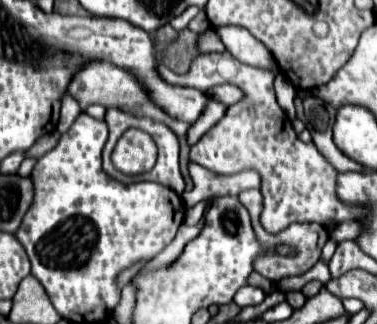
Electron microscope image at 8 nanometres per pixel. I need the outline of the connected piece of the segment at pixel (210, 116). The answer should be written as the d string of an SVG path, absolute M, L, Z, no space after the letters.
M211 100L207 104L205 112L201 114L201 118L191 126L191 132L187 133L187 140L190 147L196 144L211 126L215 126L225 116L225 110L227 110L227 106L223 106L223 102Z

